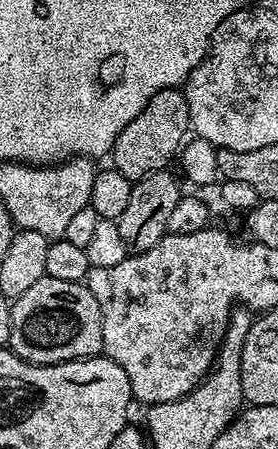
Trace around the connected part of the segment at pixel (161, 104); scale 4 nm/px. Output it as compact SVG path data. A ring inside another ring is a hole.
M177 88L155 92L155 96L147 100L147 108L143 108L143 112L139 112L139 116L135 116L135 120L131 120L123 132L119 132L111 151L112 169L130 180L166 169L170 165L168 162L178 157L190 130L189 109L184 93Z

